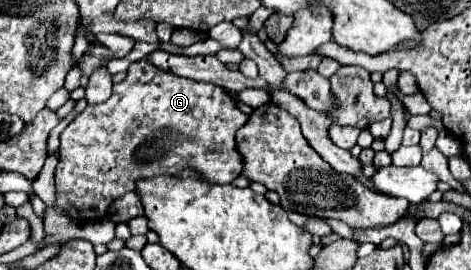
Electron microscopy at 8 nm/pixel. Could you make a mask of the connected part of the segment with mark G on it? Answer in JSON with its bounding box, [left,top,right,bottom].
[55,57,247,223]

